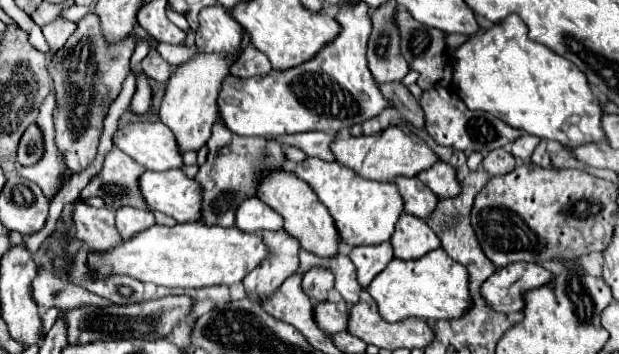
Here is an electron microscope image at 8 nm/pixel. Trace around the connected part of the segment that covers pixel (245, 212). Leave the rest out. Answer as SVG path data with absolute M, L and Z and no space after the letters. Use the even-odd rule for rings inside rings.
M248 198L236 210L236 226L244 232L276 232L282 230L282 216L268 204L264 204L260 198Z

